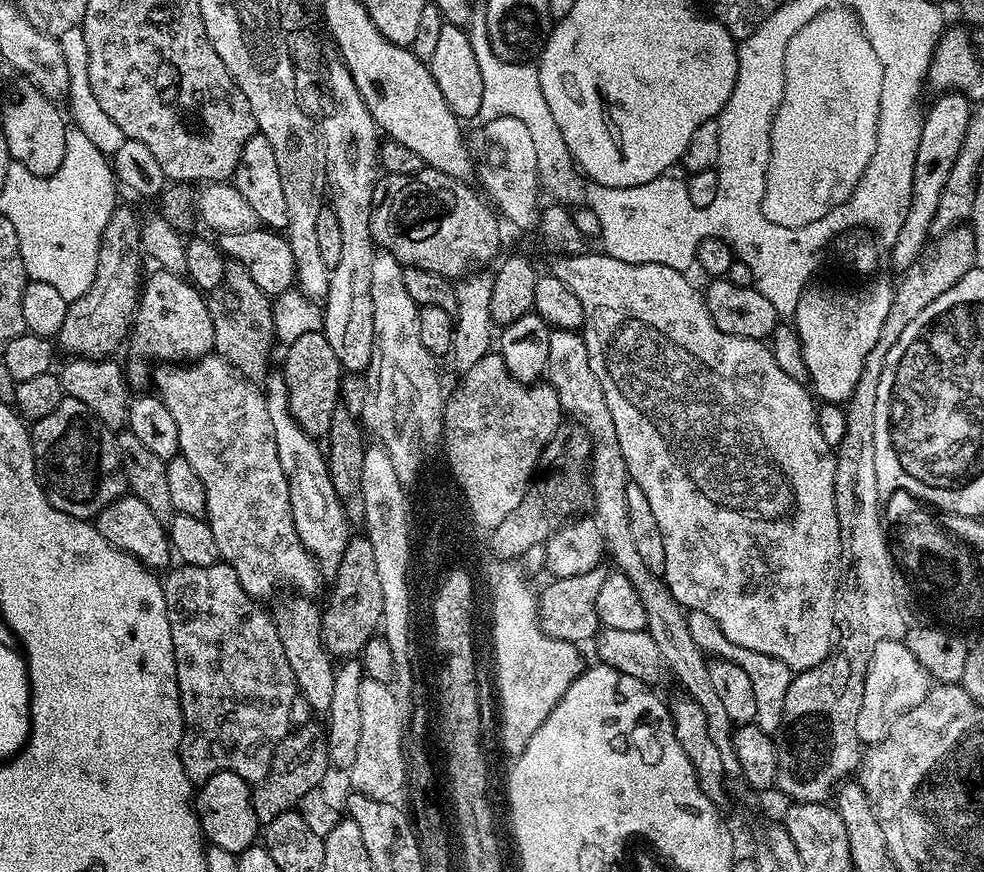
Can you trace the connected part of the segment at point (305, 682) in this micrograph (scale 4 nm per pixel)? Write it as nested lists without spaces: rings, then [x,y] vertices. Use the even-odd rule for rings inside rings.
[[[292,594],[288,596],[280,605],[274,608],[274,619],[278,638],[282,638],[282,650],[286,650],[286,662],[290,662],[290,670],[296,679],[296,690],[302,698],[306,698],[313,713],[327,714],[330,710],[330,701],[334,699],[334,678],[336,668],[334,667],[333,657],[324,646],[324,635],[322,634],[322,608],[316,605],[312,598],[304,594]]]

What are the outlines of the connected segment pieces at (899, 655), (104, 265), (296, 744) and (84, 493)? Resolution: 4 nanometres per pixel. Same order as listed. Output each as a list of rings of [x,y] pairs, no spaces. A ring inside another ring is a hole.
[[[903,639],[883,640],[874,646],[874,654],[868,663],[864,675],[862,690],[862,706],[856,715],[858,738],[861,745],[879,744],[884,735],[906,710],[918,706],[922,698],[926,698],[930,687],[929,672],[922,666],[918,658],[911,653]]]
[[[124,206],[117,207],[112,213],[110,222],[100,236],[98,270],[94,274],[94,282],[90,290],[86,290],[82,298],[71,301],[66,310],[66,322],[62,322],[62,330],[58,337],[61,353],[68,352],[64,354],[72,358],[102,360],[111,357],[112,351],[119,346],[120,339],[129,335],[130,321],[136,311],[138,291],[142,282],[140,226],[141,221],[136,220],[135,214]]]
[[[316,722],[297,727],[291,734],[284,736],[282,742],[274,750],[272,769],[262,778],[259,784],[252,788],[252,805],[254,814],[261,825],[270,823],[278,814],[293,811],[306,794],[317,791],[324,780],[324,775],[330,772],[328,763],[328,742],[326,732]]]
[[[65,396],[56,409],[46,418],[31,425],[32,453],[36,463],[36,474],[47,494],[48,500],[58,510],[79,520],[91,521],[106,506],[110,506],[119,496],[125,495],[126,481],[124,468],[120,465],[120,452],[116,449],[113,433],[101,424],[89,408],[82,406],[72,396]]]

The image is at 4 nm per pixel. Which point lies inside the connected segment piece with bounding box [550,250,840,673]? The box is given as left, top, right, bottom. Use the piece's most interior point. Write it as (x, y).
(727, 446)

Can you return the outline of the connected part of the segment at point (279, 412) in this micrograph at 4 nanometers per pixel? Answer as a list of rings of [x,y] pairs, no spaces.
[[[272,370],[263,377],[262,391],[266,402],[266,411],[270,414],[270,426],[274,426],[274,446],[278,446],[278,462],[288,479],[290,486],[290,510],[294,518],[294,528],[306,550],[315,556],[320,571],[325,577],[336,575],[342,562],[344,547],[350,539],[350,521],[344,504],[335,493],[330,482],[328,461],[317,441],[298,426],[290,414],[288,387],[284,381],[283,371]]]

